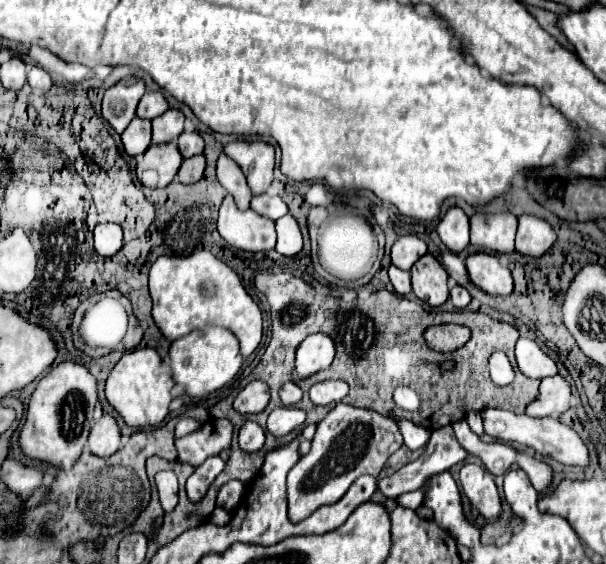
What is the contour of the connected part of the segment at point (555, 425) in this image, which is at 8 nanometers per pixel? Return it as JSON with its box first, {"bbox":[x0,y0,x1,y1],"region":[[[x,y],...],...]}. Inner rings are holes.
{"bbox":[482,410,590,468],"region":[[[484,410],[482,412],[482,420],[484,420],[484,432],[508,442],[518,442],[524,446],[534,448],[538,454],[542,456],[550,456],[562,464],[568,466],[580,466],[580,468],[588,468],[590,464],[590,454],[586,444],[582,442],[582,438],[566,424],[562,424],[556,418],[530,418],[526,414],[512,414],[508,410]]]}

